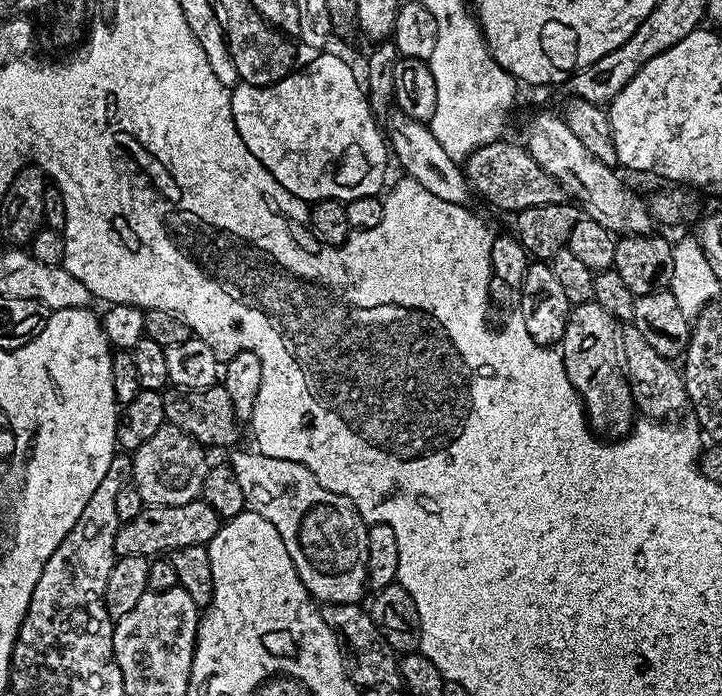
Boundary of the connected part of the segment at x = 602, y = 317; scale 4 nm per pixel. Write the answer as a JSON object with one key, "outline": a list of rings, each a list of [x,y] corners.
{"outline":[[[594,302],[575,305],[568,313],[558,351],[564,357],[564,369],[584,404],[584,415],[593,433],[608,442],[627,436],[634,423],[634,401],[620,354],[618,321]]]}

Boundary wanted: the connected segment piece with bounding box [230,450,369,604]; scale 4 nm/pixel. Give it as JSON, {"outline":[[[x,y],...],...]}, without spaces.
{"outline":[[[255,450],[236,452],[230,461],[232,477],[242,486],[242,498],[251,511],[256,512],[278,534],[282,534],[282,542],[286,542],[286,550],[290,550],[290,558],[298,570],[298,578],[306,586],[306,590],[317,601],[324,604],[354,604],[363,601],[364,592],[368,588],[368,530],[358,514],[356,507],[345,496],[326,490],[298,462],[290,462],[282,458],[270,458]]]}

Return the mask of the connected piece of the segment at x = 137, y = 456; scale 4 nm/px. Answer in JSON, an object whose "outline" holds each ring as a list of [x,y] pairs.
{"outline":[[[165,422],[158,434],[150,438],[150,442],[142,442],[142,446],[131,453],[130,480],[136,484],[143,503],[148,506],[174,507],[197,499],[203,493],[204,479],[210,467],[210,461],[204,452],[207,451],[197,440],[190,438],[190,434]]]}

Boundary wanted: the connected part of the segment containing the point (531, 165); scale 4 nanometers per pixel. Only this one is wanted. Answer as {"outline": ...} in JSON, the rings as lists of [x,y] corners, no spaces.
{"outline":[[[497,138],[492,144],[481,144],[478,150],[474,150],[468,155],[467,160],[463,161],[464,175],[468,178],[471,191],[475,195],[477,192],[486,203],[493,204],[494,207],[501,208],[502,211],[509,212],[509,214],[530,210],[530,206],[565,203],[566,193],[562,190],[562,186],[557,180],[550,178],[550,174],[546,174],[546,170],[542,166],[538,166],[538,162],[534,162],[527,147],[523,143],[511,144],[510,141],[504,139]]]}

